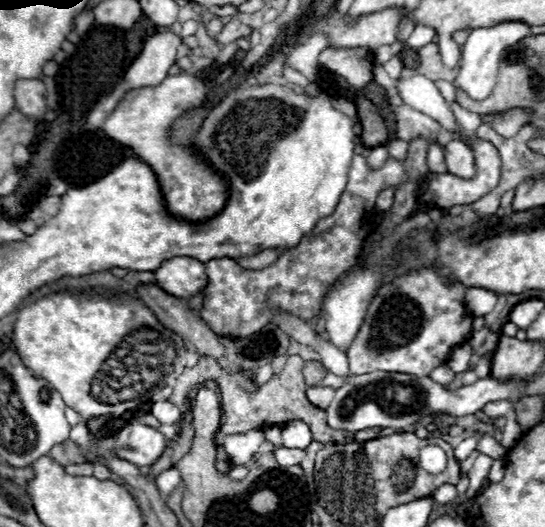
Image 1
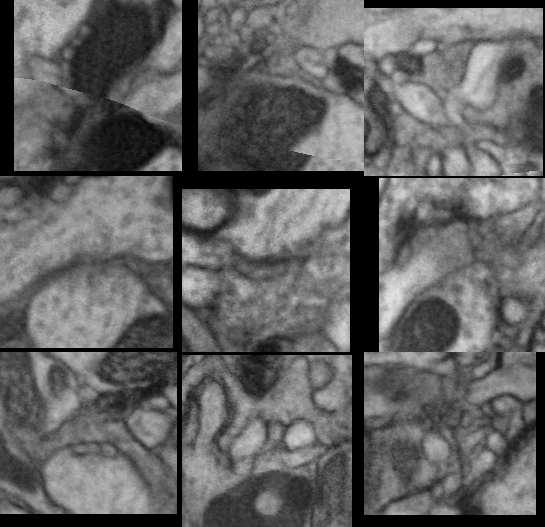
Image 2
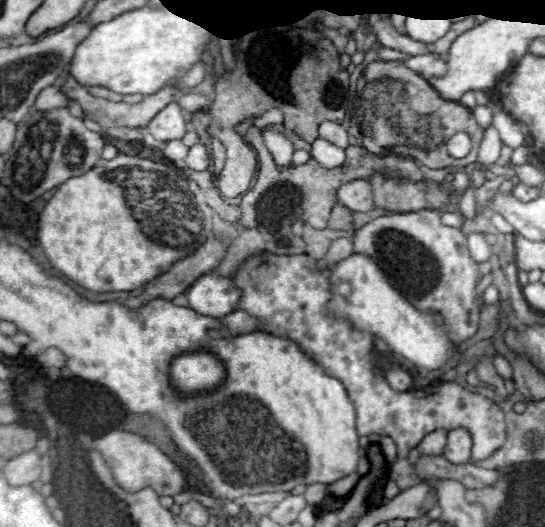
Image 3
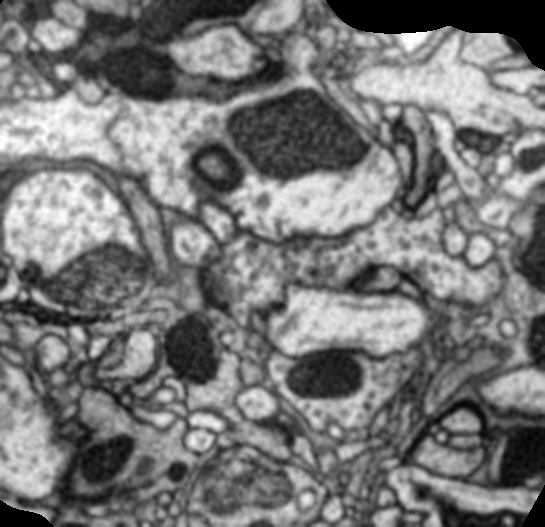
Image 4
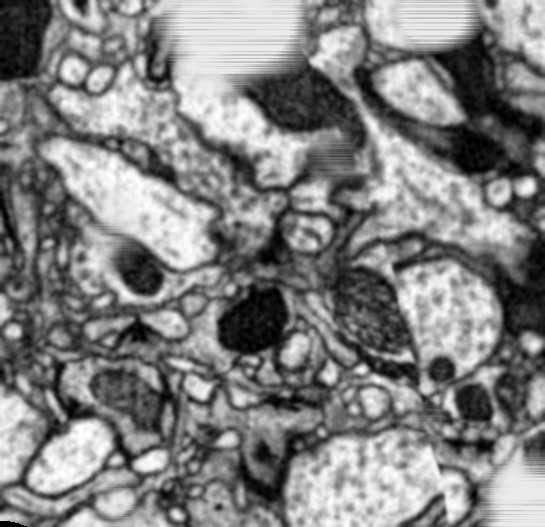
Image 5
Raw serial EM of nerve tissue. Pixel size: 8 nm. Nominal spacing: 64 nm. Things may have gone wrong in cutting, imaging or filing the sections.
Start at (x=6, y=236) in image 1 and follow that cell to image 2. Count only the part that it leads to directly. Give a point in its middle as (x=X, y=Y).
(x=13, y=215)

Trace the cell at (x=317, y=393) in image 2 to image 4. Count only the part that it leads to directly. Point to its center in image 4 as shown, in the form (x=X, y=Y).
(x=257, y=404)

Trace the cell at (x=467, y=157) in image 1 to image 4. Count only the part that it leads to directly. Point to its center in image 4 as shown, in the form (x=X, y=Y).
(x=481, y=248)

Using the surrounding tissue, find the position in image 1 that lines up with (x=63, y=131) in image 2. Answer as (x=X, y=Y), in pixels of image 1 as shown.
(x=24, y=146)

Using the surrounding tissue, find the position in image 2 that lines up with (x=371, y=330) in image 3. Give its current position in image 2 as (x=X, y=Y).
(x=392, y=261)

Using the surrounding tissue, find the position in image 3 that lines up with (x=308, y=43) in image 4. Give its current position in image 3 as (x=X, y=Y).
(x=199, y=525)

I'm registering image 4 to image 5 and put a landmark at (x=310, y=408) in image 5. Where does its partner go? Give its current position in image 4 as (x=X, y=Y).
(x=97, y=392)

